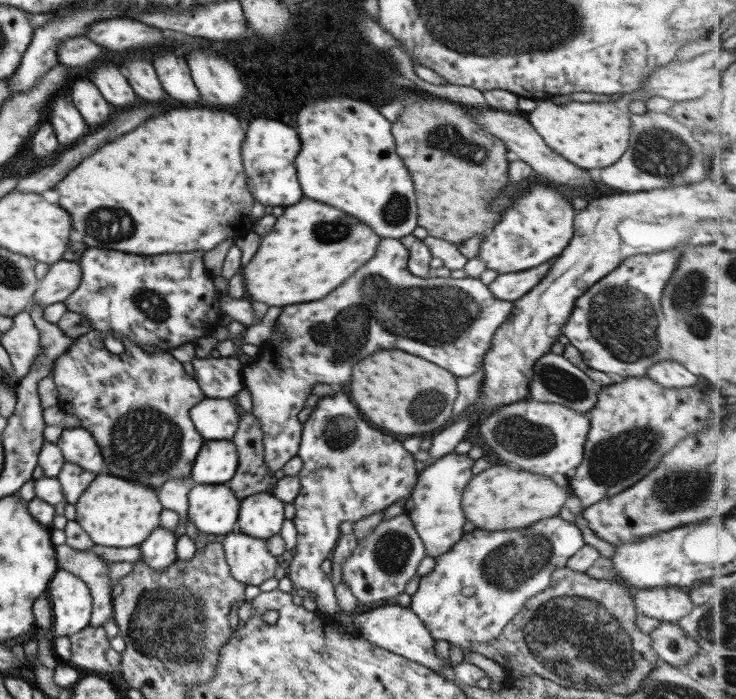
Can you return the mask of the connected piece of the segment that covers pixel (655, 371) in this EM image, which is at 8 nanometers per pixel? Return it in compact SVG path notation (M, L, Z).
M678 362L653 363L647 368L645 376L665 388L691 387L700 384L699 378Z

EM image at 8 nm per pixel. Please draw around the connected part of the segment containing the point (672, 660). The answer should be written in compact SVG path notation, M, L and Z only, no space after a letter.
M660 621L648 636L650 646L657 653L658 658L673 667L684 669L692 656L701 650L675 622Z

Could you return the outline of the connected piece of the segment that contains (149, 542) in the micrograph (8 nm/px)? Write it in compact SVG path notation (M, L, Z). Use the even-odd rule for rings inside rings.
M157 526L149 534L149 537L138 545L139 552L141 552L139 562L143 562L154 569L165 570L169 564L176 560L175 542L174 532Z

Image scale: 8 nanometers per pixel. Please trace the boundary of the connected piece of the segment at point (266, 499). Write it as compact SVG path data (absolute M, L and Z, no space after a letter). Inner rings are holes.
M260 492L240 500L236 523L241 534L267 540L278 535L284 519L284 502L271 492Z

